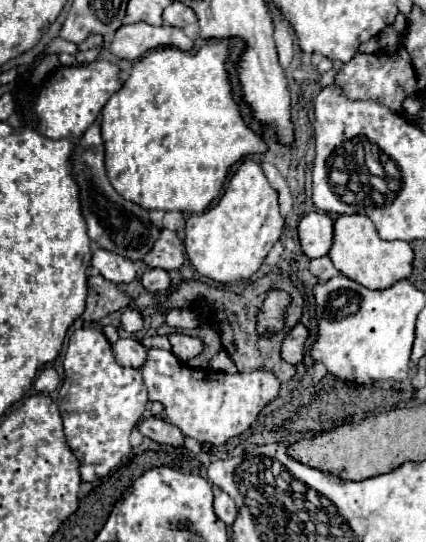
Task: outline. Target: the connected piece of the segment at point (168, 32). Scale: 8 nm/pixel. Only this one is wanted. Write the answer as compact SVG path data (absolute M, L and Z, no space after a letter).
M136 22L130 26L120 26L110 42L110 52L122 60L138 60L144 52L158 46L174 46L180 50L192 50L194 40L188 38L180 28L174 26L150 26L146 22Z

